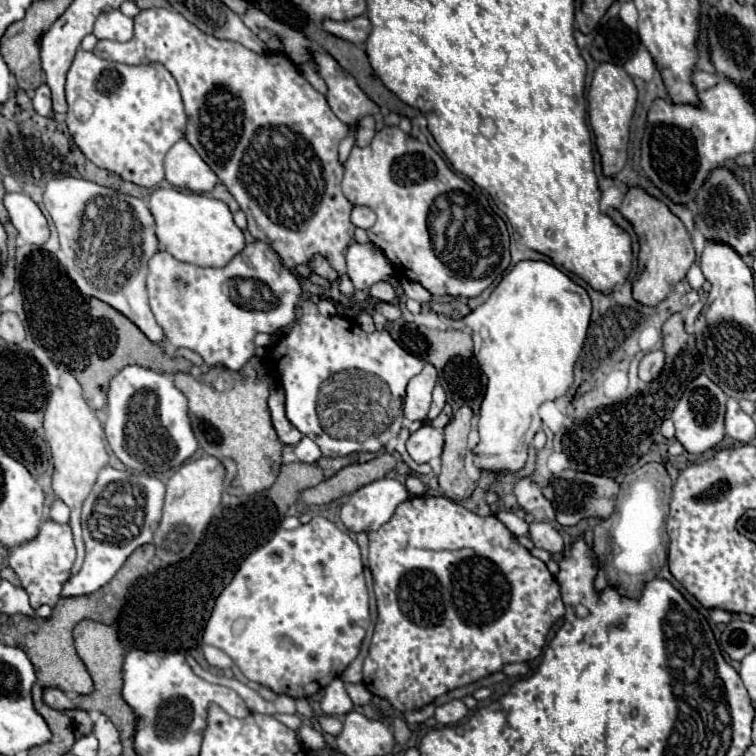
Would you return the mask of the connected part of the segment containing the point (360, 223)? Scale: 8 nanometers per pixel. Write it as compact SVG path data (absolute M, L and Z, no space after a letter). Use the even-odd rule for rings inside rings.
M355 206L353 212L351 212L351 222L357 226L357 228L371 228L373 222L375 222L375 214L369 210L369 208L363 208L363 206Z

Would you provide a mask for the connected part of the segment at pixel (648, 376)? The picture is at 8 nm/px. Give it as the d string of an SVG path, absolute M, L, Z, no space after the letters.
M661 350L645 354L639 362L639 378L643 382L651 382L653 378L657 378L663 364L665 364L665 354Z

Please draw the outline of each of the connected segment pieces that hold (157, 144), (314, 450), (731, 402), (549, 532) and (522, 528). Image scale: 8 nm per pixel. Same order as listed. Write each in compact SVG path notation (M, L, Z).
M77 50L75 60L67 72L67 128L77 142L79 150L97 166L119 174L123 180L143 188L153 188L163 180L163 158L167 150L185 136L185 108L179 94L179 86L169 70L159 64L127 66L97 58L93 52Z
M303 438L297 446L295 446L295 454L299 458L299 462L317 462L323 454L319 450L319 446L311 440L311 438Z
M735 398L727 400L727 414L725 414L725 434L739 442L751 442L755 438L755 422L747 416Z
M531 522L529 524L529 538L537 548L543 548L547 552L563 552L565 542L559 536L559 532L549 522Z
M499 510L497 518L499 518L515 536L525 536L525 534L527 534L527 522L525 522L523 518L519 518L515 512Z

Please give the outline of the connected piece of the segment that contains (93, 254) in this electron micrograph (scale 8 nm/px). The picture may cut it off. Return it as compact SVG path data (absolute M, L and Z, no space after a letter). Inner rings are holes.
M63 176L63 178L53 178L47 182L45 194L43 194L43 204L47 212L53 218L53 224L59 232L59 242L61 250L65 252L67 258L67 274L75 282L75 286L85 294L99 298L125 314L137 328L151 340L151 342L161 342L163 332L157 326L147 294L145 294L145 270L147 270L147 260L159 250L159 242L155 236L155 222L153 216L149 214L147 204L141 198L123 194L113 188L99 186L95 182L89 182L85 178L73 178L73 176Z

